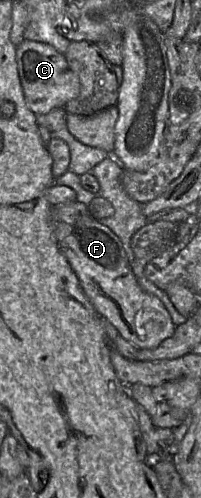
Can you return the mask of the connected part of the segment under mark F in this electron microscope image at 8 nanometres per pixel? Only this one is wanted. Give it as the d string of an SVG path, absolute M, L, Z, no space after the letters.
M75 201L54 206L54 233L60 250L76 273L81 287L100 316L106 318L119 334L138 349L157 348L175 333L176 326L162 301L140 286L127 258L121 240L89 212L88 207Z

